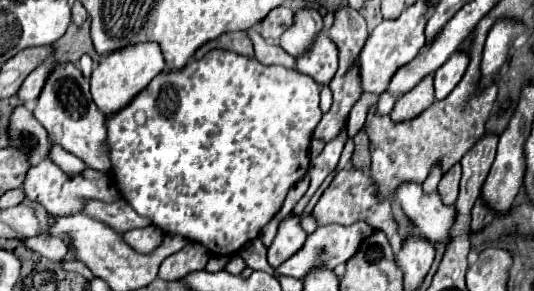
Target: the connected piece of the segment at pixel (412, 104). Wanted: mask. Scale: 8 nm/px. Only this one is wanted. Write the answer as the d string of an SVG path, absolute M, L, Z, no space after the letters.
M430 74L396 102L390 118L394 122L412 120L412 116L420 116L420 112L424 112L424 108L428 108L428 104L432 104L434 100L434 76Z

